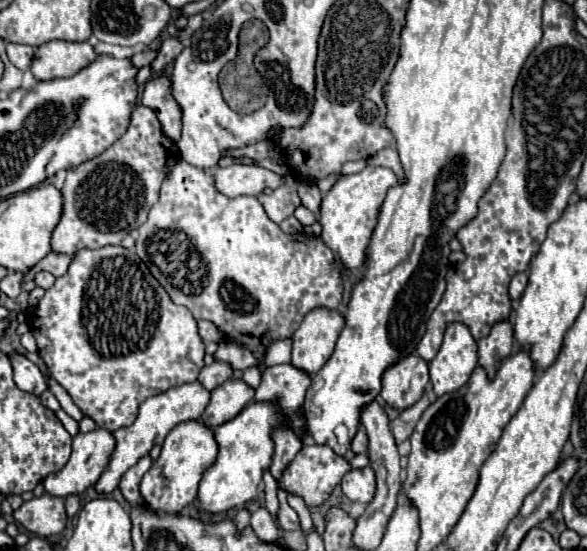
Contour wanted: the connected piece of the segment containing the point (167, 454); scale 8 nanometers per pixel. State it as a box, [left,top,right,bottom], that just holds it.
[140,421,218,513]

